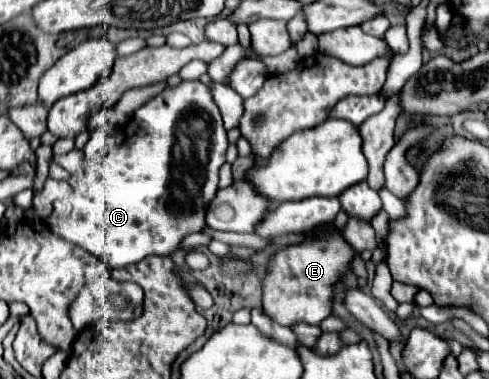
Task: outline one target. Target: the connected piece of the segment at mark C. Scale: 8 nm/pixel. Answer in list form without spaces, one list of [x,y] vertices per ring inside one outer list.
[[[193,80],[165,88],[143,104],[127,122],[125,142],[115,154],[105,156],[95,170],[91,170],[91,164],[89,168],[83,166],[69,194],[73,210],[67,220],[55,220],[53,230],[65,240],[95,254],[111,268],[135,264],[151,254],[167,256],[177,250],[183,236],[205,228],[205,208],[217,192],[217,172],[225,164],[227,146],[227,130],[223,128],[219,108],[207,84]]]

